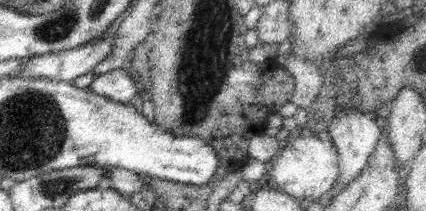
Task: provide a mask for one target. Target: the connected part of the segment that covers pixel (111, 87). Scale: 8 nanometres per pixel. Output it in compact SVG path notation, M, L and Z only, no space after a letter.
M127 66L112 70L103 75L95 75L88 89L113 100L114 102L130 102L138 94L138 84L132 74L126 74Z

